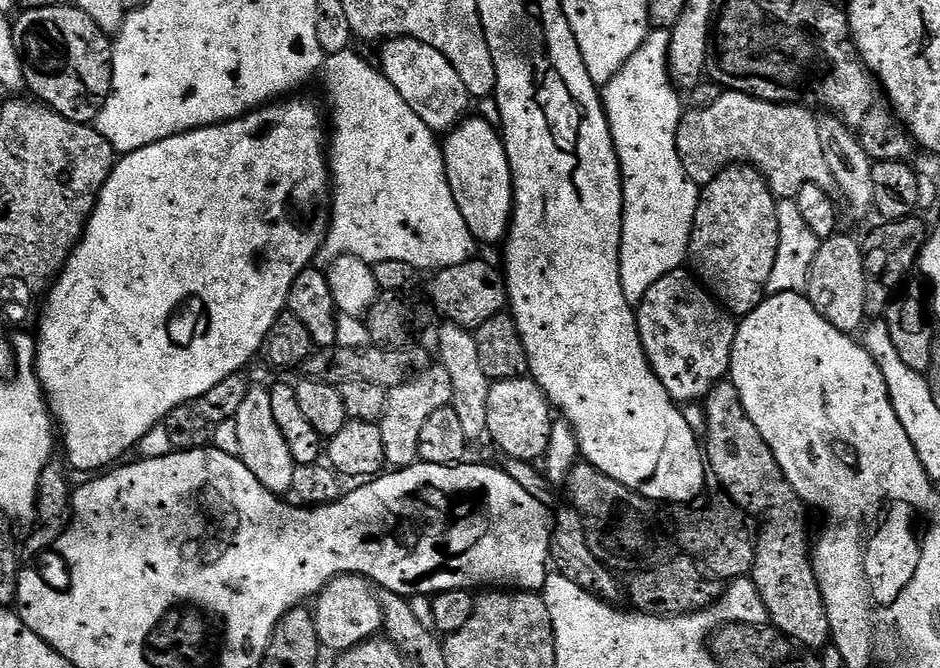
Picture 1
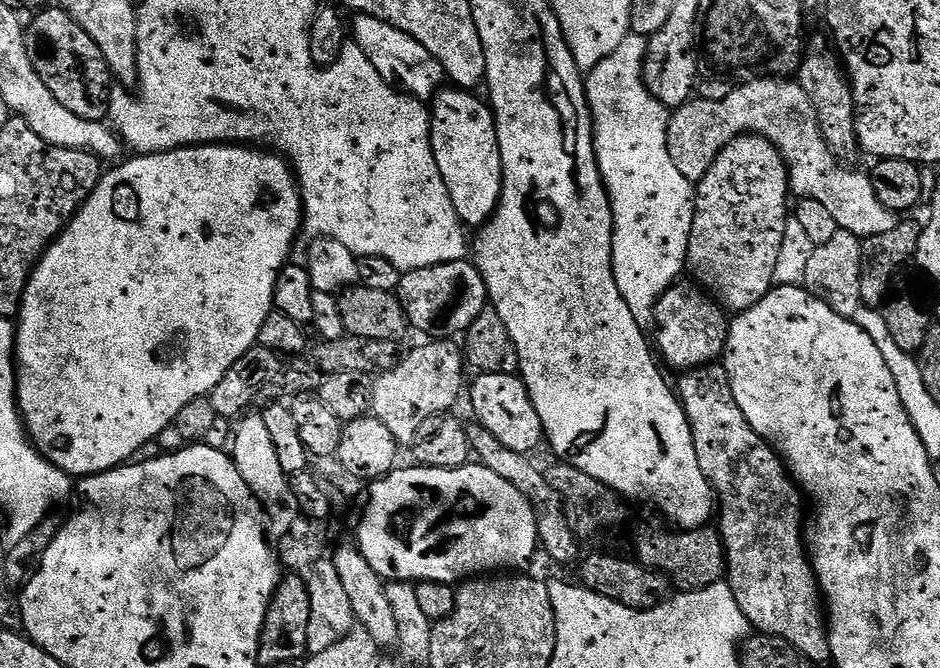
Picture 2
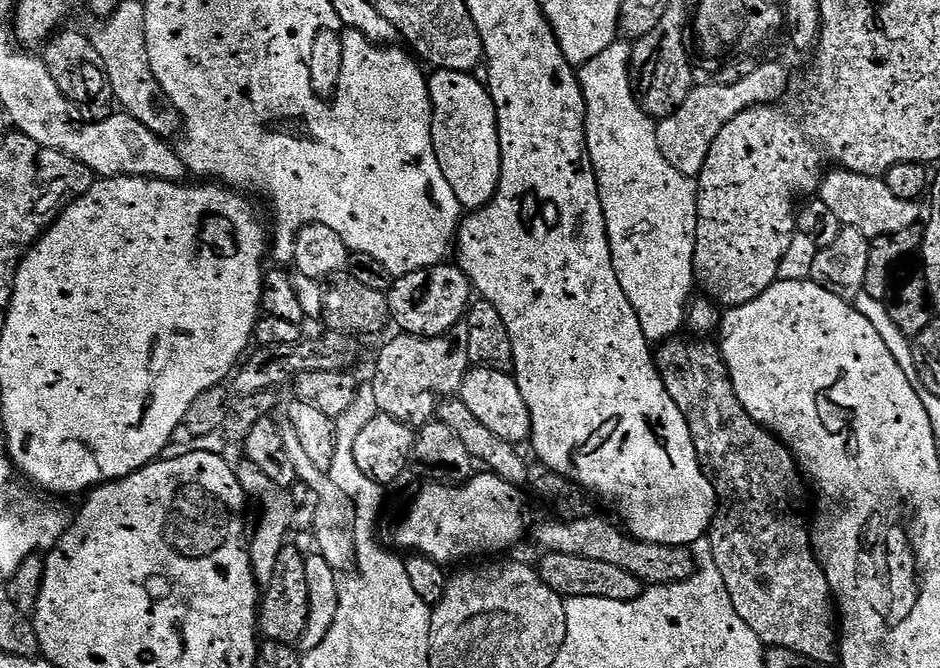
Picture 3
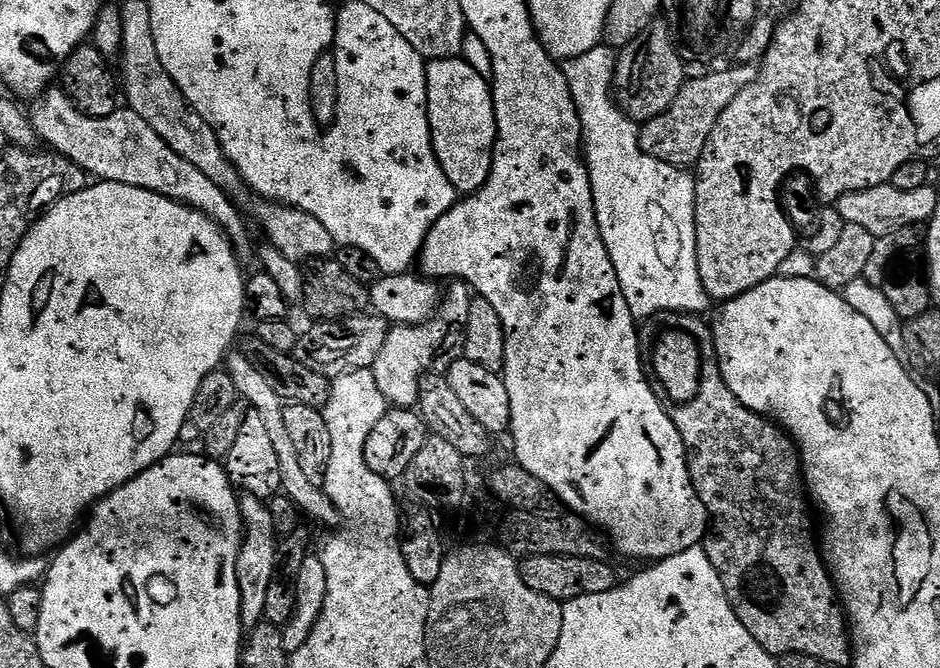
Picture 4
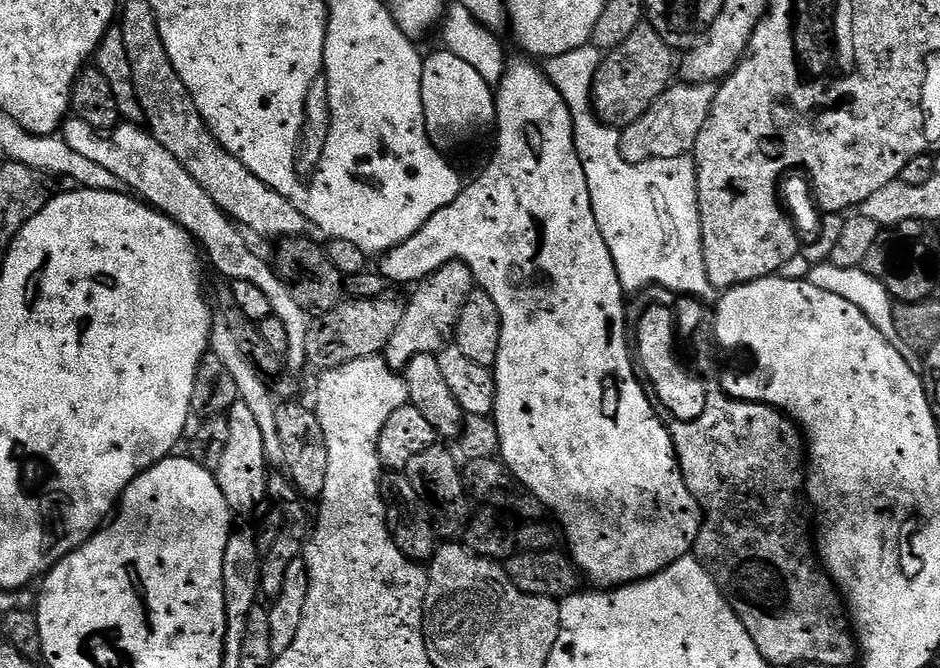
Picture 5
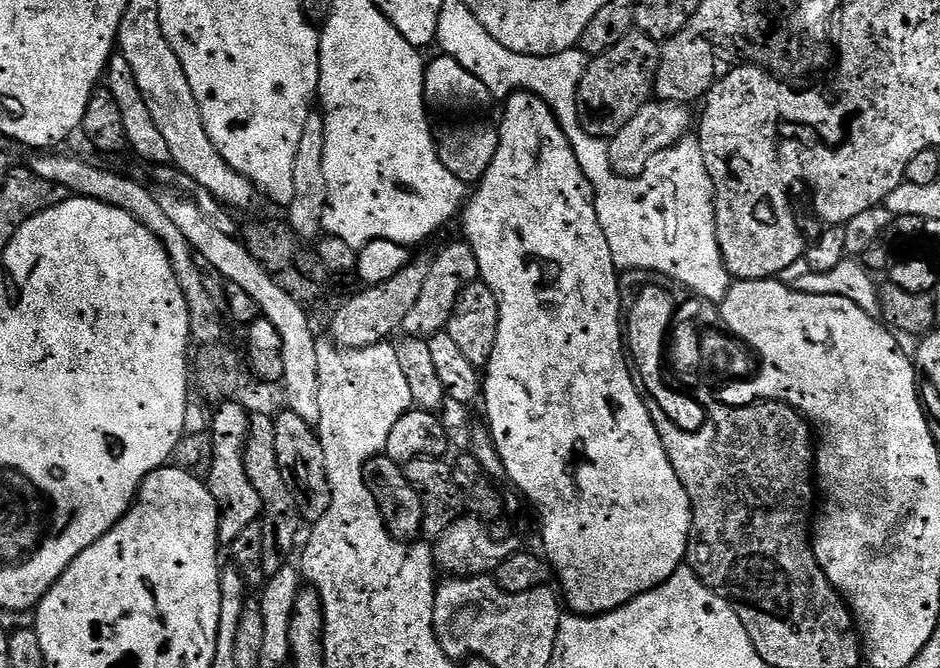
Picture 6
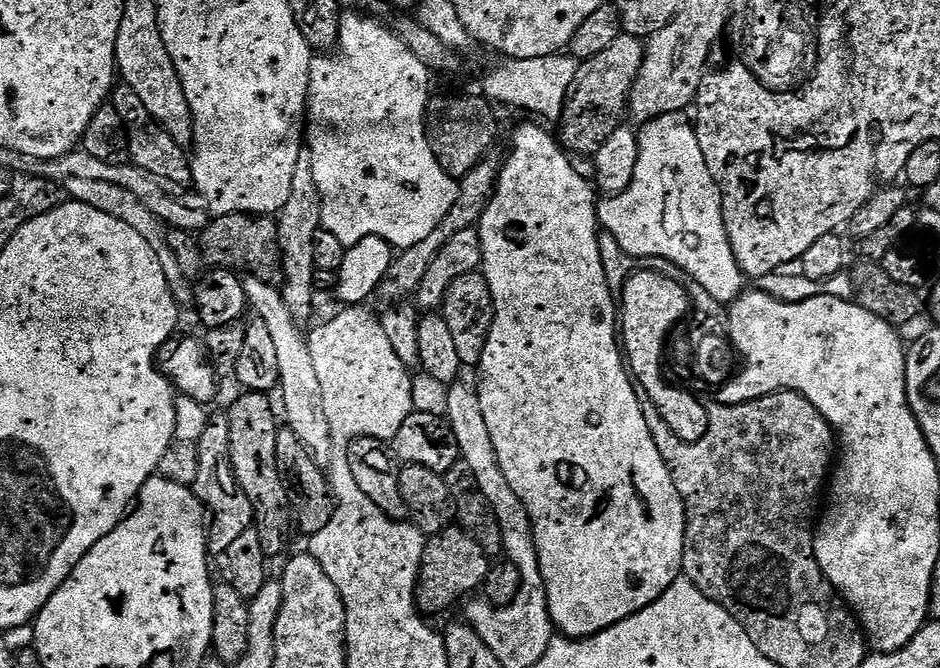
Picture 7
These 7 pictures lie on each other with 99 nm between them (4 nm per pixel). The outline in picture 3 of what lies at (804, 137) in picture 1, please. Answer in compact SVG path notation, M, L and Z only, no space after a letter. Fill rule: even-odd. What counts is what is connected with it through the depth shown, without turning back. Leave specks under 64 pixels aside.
M759 64L753 67L742 82L726 85L719 82L693 87L691 94L674 110L674 114L663 117L657 123L656 137L658 150L662 150L662 158L674 166L684 176L699 177L702 166L706 162L706 154L710 154L710 146L714 146L714 138L718 138L718 130L730 122L730 118L738 118L748 108L757 104L776 102L781 99L784 87L788 84L788 72L780 64ZM839 166L831 170L833 172L828 177L825 175L819 181L818 198L826 202L827 208L834 213L834 218L838 218L843 227L862 230L864 236L871 238L882 234L898 234L898 230L906 230L906 226L921 223L921 205L914 200L895 197L881 177L854 174Z

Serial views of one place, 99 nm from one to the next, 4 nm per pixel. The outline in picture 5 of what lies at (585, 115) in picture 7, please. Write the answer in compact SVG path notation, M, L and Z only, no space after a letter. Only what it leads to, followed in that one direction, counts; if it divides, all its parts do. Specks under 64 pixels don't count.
M645 22L634 30L634 34L622 46L607 53L598 66L598 74L592 87L592 105L596 119L609 128L623 130L629 124L638 122L646 110L674 80L673 45L660 37L660 33Z

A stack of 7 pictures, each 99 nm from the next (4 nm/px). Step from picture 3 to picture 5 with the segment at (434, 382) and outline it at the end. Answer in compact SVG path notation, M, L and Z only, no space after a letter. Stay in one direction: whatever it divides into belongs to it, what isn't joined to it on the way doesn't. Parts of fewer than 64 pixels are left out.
M460 260L446 262L446 266L434 270L415 285L411 289L412 297L404 304L402 322L384 348L384 361L392 368L403 370L418 354L437 355L443 348L449 347L456 335L458 318L462 318L462 306L466 306L466 298L470 298L476 287L470 266Z

